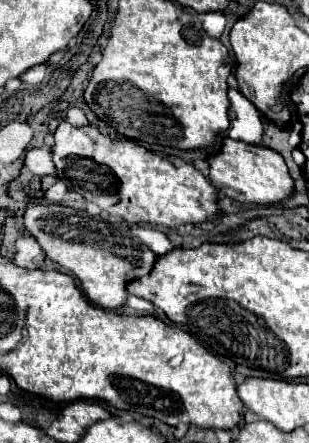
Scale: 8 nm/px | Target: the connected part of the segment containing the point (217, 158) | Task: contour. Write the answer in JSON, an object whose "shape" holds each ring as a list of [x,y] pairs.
{"shape":[[[223,138],[221,150],[215,154],[209,154],[207,164],[209,164],[211,184],[215,184],[215,188],[219,188],[223,196],[237,202],[271,204],[271,202],[281,202],[285,196],[293,192],[293,180],[287,172],[283,156],[265,146]]]}

